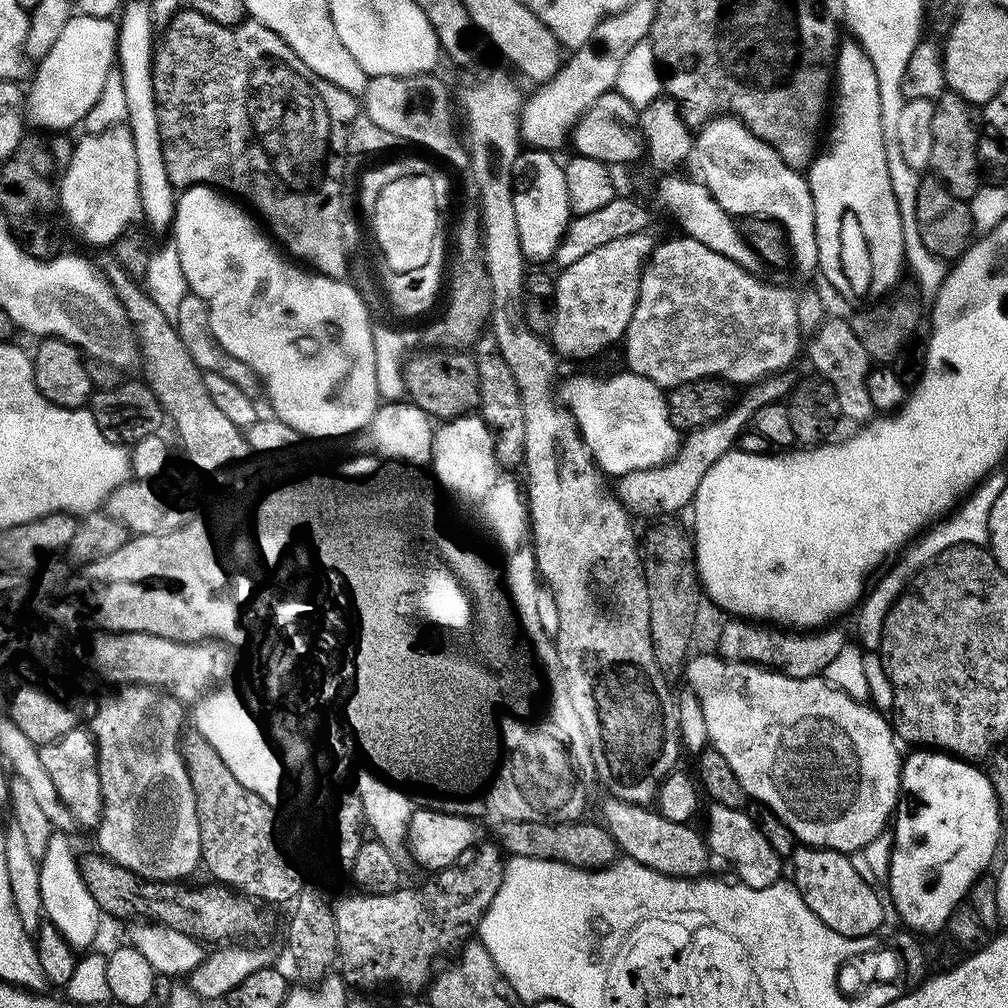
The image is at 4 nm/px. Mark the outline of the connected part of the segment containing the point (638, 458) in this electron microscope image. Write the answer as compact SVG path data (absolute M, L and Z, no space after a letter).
M623 371L617 376L608 376L605 380L595 380L592 376L572 376L558 388L559 399L584 435L586 446L592 452L596 464L612 478L625 476L634 470L662 466L676 455L682 444L682 432L668 410L665 389L637 372Z

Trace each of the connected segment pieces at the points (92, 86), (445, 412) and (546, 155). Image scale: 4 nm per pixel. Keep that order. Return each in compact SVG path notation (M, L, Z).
M106 16L69 17L54 46L35 65L36 81L26 92L26 120L33 129L64 134L75 124L83 125L86 114L98 102L98 94L102 94L102 86L106 86L106 74L114 70L116 29Z
M424 348L404 364L404 389L409 401L436 420L467 415L480 402L475 357L463 349Z
M524 150L518 157L528 181L524 184L524 192L513 191L514 216L518 218L518 240L522 242L522 250L529 261L551 261L574 219L570 194L566 194L563 163L552 156L555 155L548 150Z

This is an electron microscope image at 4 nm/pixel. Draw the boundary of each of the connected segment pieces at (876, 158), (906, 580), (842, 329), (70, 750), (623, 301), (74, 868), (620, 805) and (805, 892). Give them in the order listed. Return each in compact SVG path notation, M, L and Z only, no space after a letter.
M851 42L852 44L844 44L841 43L838 48L838 55L836 57L836 62L834 65L834 112L836 108L836 121L832 124L832 133L827 133L826 136L826 147L817 155L816 159L812 161L811 164L808 165L806 169L806 177L808 179L808 184L810 186L810 190L813 192L813 200L814 200L814 212L817 215L817 224L816 224L816 234L817 234L817 242L818 242L818 256L820 258L820 265L819 265L819 275L824 275L826 279L829 280L830 283L832 283L832 288L836 292L841 292L844 296L853 296L856 300L872 300L868 302L876 302L879 301L881 298L887 297L889 293L888 291L891 290L892 287L895 286L896 283L900 280L900 275L903 274L903 272L906 272L906 261L904 259L904 227L902 226L902 218L900 217L900 207L898 206L898 202L896 201L896 194L897 189L894 187L894 172L891 172L890 169L888 169L888 152L886 149L884 149L884 120L885 117L882 115L880 110L880 87L878 86L878 78L876 77L876 71L874 70L874 66L870 62L870 58L864 53L864 49L860 47L859 43Z
M993 474L987 480L981 480L968 493L966 499L955 511L921 532L903 552L899 553L887 565L886 571L883 573L885 576L877 582L876 586L874 584L867 591L858 608L858 613L860 612L860 614L856 618L856 636L860 640L856 640L860 648L864 650L879 649L882 630L886 626L886 614L890 614L894 602L903 594L905 588L911 584L912 577L921 572L927 564L932 563L943 552L959 544L979 544L984 546L989 543L991 511L994 510L994 504L998 502L998 496L1002 494L1004 487L1006 487L1006 480L1003 480L1000 474Z
M828 318L815 332L812 344L812 364L819 375L832 385L836 394L836 401L840 407L841 417L849 416L856 422L868 422L873 419L874 409L870 390L868 389L868 373L870 371L870 357L866 346L858 342L858 334L854 334L851 323L845 320Z
M87 727L71 728L65 736L49 744L39 745L42 767L50 774L50 782L54 782L54 790L58 790L58 798L70 810L73 821L88 830L95 829L100 823L102 810L102 790L98 778L98 762L96 761L96 741Z
M651 231L616 238L559 269L552 292L550 343L561 357L596 356L624 338L640 294L640 280L654 247Z
M53 831L48 852L40 869L40 889L42 890L42 906L47 923L53 924L68 939L69 944L81 946L88 944L96 936L100 928L102 913L99 906L90 898L90 890L86 890L86 882L80 873L77 853L72 853L72 844L65 833Z
M608 798L605 802L602 822L616 840L617 849L627 859L642 866L650 866L650 870L658 870L658 874L683 880L694 880L707 873L704 871L708 868L708 860L710 861L708 841L701 833L699 836L695 832L692 824L670 822L651 807L615 798Z
M799 845L790 863L794 866L793 884L824 925L852 939L875 935L881 928L886 916L884 904L874 886L858 874L855 861L847 853Z

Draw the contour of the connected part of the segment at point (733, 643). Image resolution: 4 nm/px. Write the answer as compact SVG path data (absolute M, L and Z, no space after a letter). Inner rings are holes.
M732 618L727 622L729 624L720 632L718 649L725 661L743 660L745 664L758 664L790 678L820 676L846 645L844 632L837 626L825 626L805 632L776 626L772 628L773 632L768 632L769 625L764 622L749 622L744 618Z

